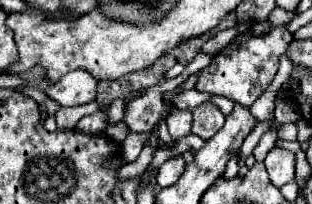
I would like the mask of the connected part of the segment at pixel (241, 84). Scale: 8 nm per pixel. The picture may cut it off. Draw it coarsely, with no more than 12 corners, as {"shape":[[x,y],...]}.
{"shape":[[293,34],[235,36],[195,90],[251,106],[273,82]]}

